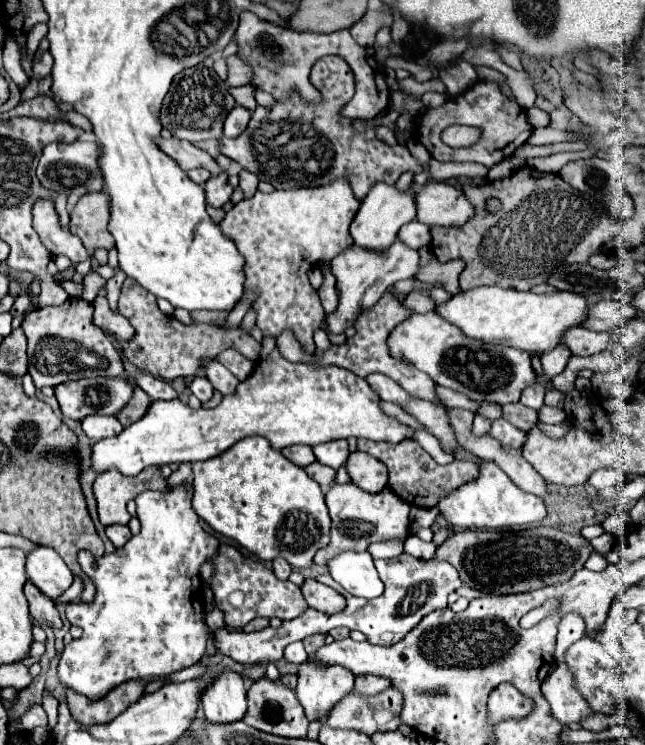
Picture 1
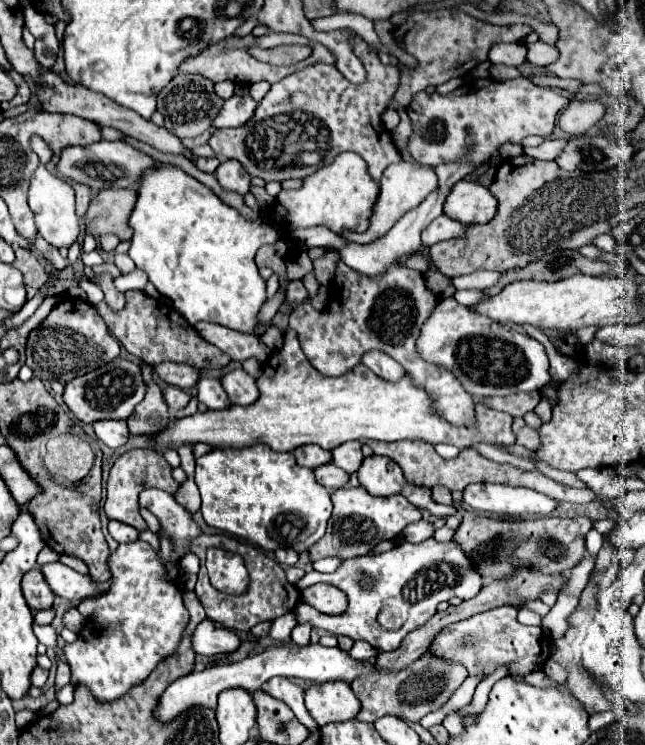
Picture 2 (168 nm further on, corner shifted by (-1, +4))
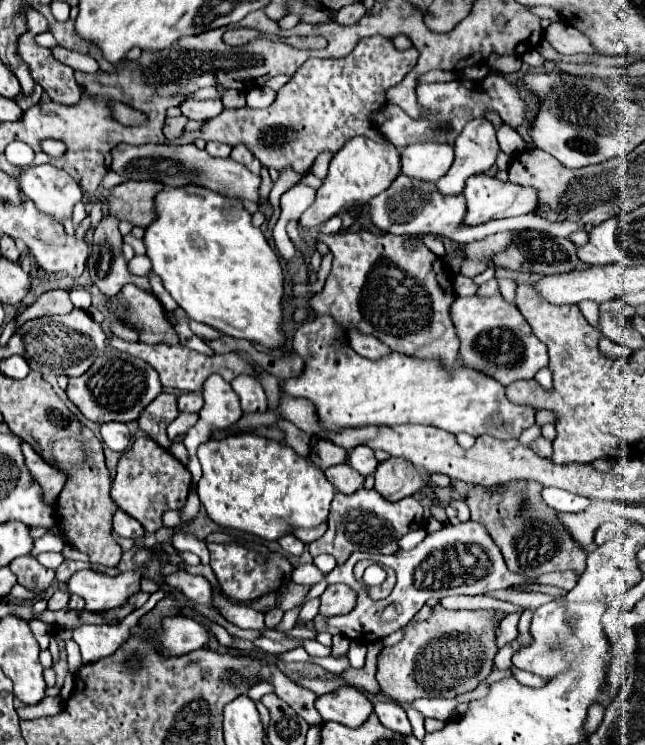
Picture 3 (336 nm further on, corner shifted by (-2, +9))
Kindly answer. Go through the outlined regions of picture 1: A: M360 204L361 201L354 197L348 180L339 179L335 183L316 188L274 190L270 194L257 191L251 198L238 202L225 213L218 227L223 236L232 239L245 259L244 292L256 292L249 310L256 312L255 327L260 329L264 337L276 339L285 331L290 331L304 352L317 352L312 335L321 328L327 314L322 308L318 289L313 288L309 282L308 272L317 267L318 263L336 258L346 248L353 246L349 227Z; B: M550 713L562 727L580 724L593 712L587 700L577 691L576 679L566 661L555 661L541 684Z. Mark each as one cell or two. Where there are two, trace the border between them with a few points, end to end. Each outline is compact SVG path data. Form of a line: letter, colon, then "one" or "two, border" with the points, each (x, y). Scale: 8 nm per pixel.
A: one
B: one

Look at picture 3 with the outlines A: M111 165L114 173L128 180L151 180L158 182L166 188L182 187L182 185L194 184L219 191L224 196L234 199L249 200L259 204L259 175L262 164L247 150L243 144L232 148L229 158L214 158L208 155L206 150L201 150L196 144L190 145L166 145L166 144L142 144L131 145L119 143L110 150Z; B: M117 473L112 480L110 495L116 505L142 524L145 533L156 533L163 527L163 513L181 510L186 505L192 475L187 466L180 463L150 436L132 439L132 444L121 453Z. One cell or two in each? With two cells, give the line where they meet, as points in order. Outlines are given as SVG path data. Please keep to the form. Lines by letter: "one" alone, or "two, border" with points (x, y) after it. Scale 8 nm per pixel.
A: two, border (228, 158), (239, 162), (251, 173), (258, 174)
B: one

